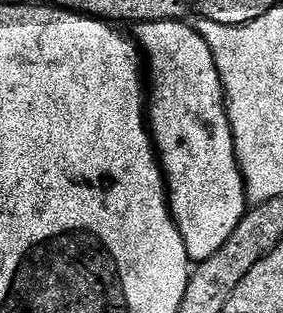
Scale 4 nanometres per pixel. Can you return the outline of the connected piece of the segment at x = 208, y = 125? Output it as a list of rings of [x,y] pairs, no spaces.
[[[184,20],[170,22],[135,23],[134,41],[146,59],[146,82],[150,87],[150,101],[146,106],[146,121],[168,187],[168,209],[176,227],[180,229],[186,252],[193,263],[205,262],[238,228],[249,209],[244,191],[244,177],[236,159],[236,145],[232,125],[228,119],[228,104],[224,100],[224,85],[210,52],[210,44],[202,40],[195,25]]]

